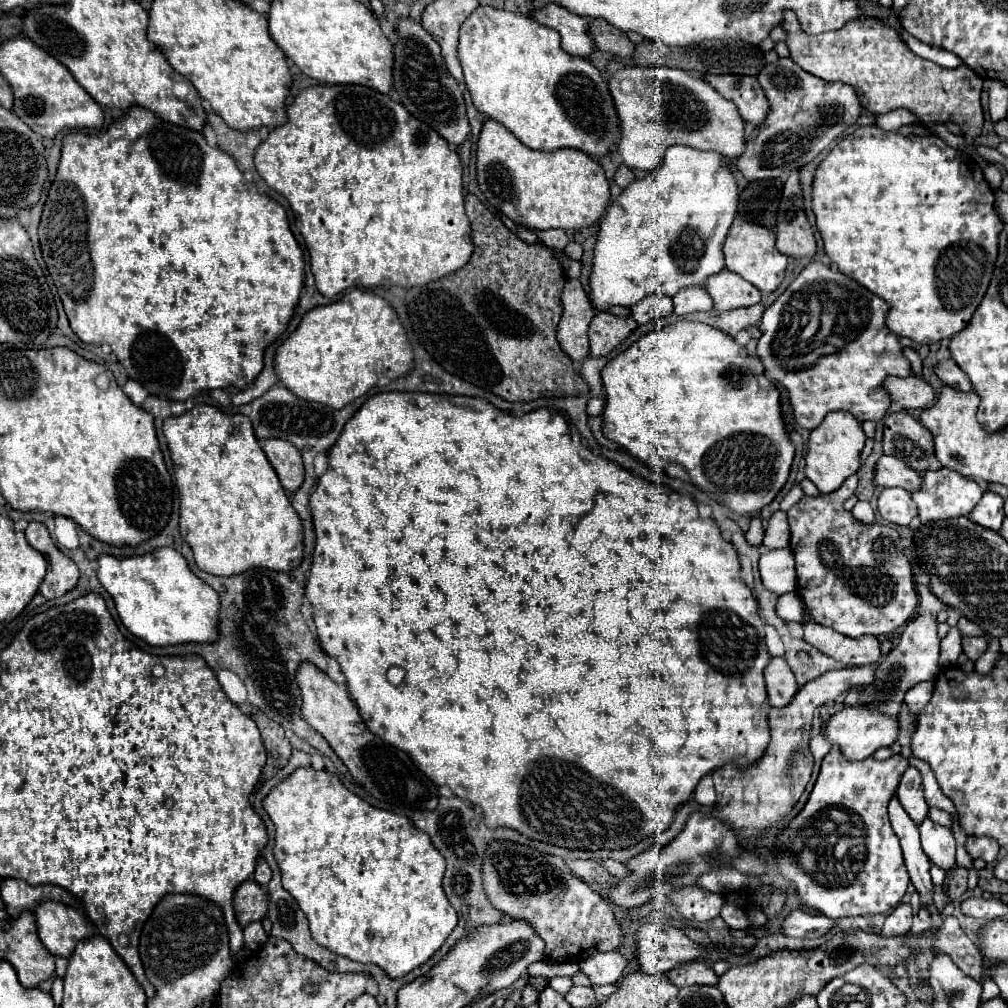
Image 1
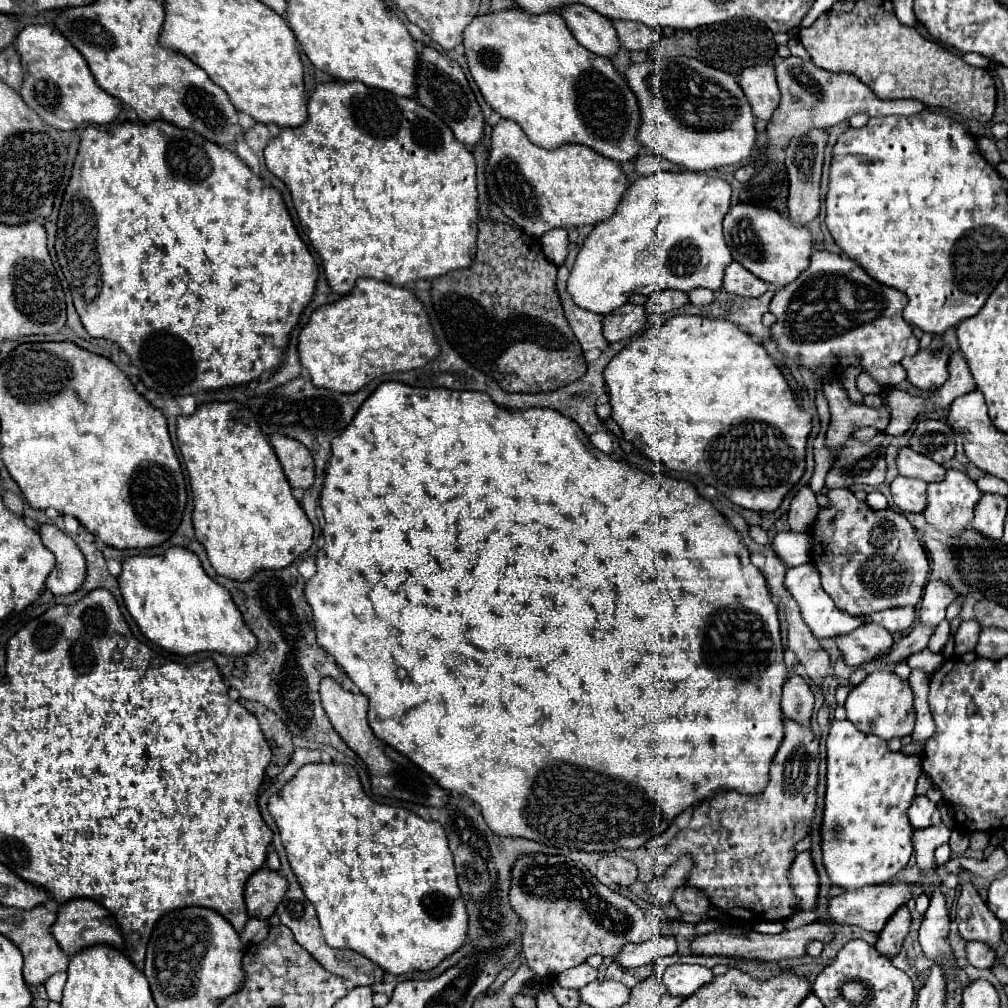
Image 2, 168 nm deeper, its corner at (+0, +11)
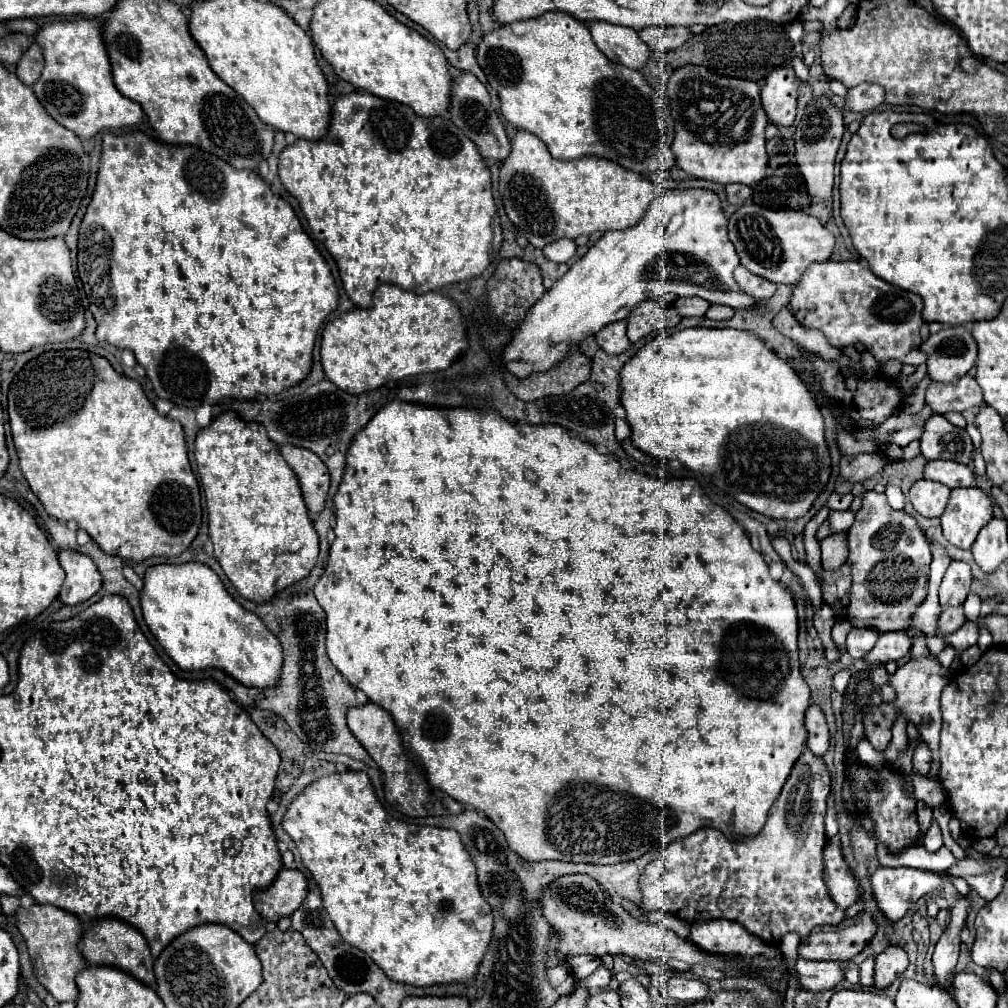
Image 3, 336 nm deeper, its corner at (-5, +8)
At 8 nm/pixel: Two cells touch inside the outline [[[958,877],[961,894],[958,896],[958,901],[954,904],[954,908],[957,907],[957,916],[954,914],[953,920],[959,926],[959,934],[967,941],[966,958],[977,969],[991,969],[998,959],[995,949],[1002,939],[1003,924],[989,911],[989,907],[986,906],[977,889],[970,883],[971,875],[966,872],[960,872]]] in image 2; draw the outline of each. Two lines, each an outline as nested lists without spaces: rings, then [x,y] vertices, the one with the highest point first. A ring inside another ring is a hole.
[[[960,872],[958,877],[961,894],[954,904],[957,916],[954,914],[953,920],[959,926],[959,934],[966,941],[985,942],[990,948],[996,949],[1002,939],[1003,924],[989,911],[977,889],[970,883],[971,875]]]
[[[967,941],[966,954],[969,963],[977,969],[991,969],[997,961],[995,949],[990,948],[985,942]]]

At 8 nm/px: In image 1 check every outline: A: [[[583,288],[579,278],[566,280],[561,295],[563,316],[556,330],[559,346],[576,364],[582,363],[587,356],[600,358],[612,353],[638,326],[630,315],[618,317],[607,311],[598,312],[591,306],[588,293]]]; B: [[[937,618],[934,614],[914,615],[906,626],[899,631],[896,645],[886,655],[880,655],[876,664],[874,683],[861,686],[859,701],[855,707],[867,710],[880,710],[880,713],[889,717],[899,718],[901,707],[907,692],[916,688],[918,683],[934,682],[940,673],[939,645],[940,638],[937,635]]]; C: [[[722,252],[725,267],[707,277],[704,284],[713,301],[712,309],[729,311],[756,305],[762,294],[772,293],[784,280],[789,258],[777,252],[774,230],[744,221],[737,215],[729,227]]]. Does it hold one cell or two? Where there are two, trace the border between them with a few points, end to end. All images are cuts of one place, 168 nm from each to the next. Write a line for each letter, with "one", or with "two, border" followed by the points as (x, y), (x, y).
A: two, border (597, 311), (588, 324), (589, 355)
B: one
C: two, border (724, 268), (736, 272), (751, 282), (762, 293)

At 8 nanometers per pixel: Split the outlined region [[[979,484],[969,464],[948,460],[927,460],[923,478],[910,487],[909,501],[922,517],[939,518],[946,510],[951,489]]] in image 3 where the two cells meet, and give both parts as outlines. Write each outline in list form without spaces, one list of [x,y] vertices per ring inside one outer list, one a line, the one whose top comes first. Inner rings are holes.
[[[941,459],[927,460],[926,465],[923,466],[923,478],[943,483],[950,490],[979,484],[978,477],[969,464]]]
[[[925,478],[910,487],[909,501],[922,517],[939,518],[946,510],[951,490],[943,483]]]

